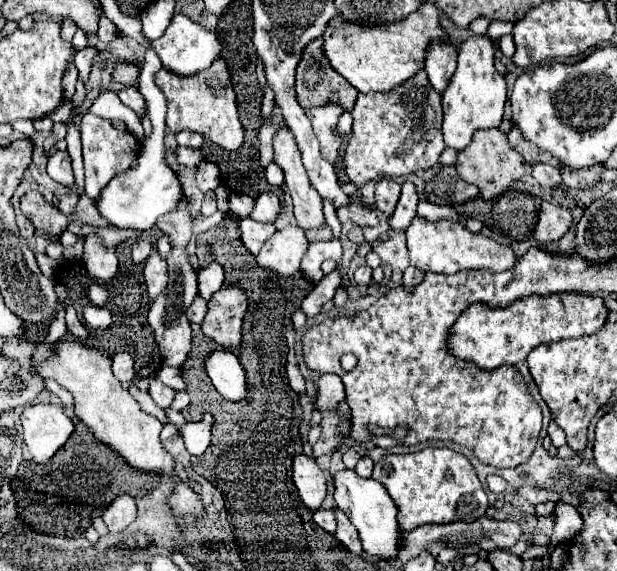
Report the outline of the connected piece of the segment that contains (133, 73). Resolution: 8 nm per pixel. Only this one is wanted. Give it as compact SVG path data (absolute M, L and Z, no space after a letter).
M118 64L114 70L114 78L126 86L136 86L136 76L138 76L138 68L130 66L130 64Z

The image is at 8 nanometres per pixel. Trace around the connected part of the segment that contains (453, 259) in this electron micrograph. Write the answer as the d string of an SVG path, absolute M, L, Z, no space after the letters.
M414 218L406 230L410 264L422 272L438 272L438 274L456 274L458 270L490 270L504 272L518 264L516 252L508 244L500 244L488 236L468 232L460 222L440 220L440 222L424 222Z

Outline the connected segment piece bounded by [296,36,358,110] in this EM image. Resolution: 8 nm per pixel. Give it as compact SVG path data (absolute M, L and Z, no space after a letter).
M322 36L306 44L302 50L302 60L296 68L296 94L302 108L322 106L326 102L338 102L346 110L352 110L358 90L352 84L346 84L322 52Z

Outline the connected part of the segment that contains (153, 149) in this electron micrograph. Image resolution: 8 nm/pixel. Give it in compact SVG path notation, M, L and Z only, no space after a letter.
M146 50L146 64L140 70L140 94L146 100L148 106L148 118L152 122L152 134L144 138L142 144L142 156L138 156L138 166L130 168L118 176L114 176L114 180L110 180L110 184L104 188L100 200L98 200L98 212L116 228L128 230L128 228L136 228L136 230L150 230L154 226L154 222L168 212L176 212L182 198L186 198L184 188L176 176L176 172L168 166L166 162L166 146L164 146L164 132L166 132L166 98L162 94L162 90L156 86L154 76L158 74L158 70L162 68L162 64L158 62L158 56L152 50Z

